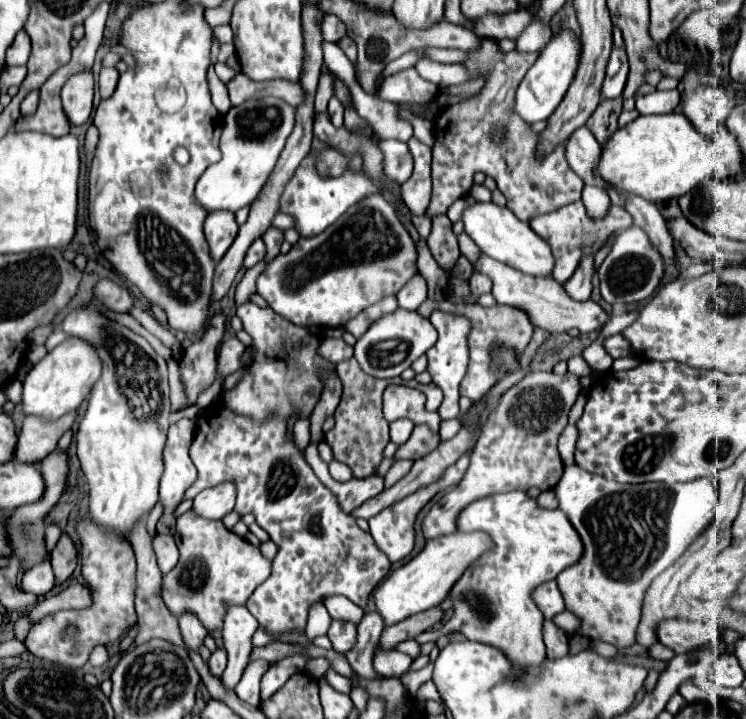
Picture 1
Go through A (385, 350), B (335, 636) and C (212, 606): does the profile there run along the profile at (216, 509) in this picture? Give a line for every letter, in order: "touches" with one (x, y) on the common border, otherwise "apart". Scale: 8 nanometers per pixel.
A: apart
B: apart
C: touches (203, 516)

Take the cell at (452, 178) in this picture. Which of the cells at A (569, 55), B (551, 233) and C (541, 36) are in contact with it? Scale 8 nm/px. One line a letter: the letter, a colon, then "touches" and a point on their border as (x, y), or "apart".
A: touches (515, 92)
B: touches (554, 209)
C: touches (525, 52)

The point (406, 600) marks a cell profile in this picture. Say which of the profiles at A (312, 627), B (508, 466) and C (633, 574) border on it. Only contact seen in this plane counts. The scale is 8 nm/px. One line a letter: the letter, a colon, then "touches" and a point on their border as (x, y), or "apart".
A: apart
B: touches (441, 535)
C: apart

